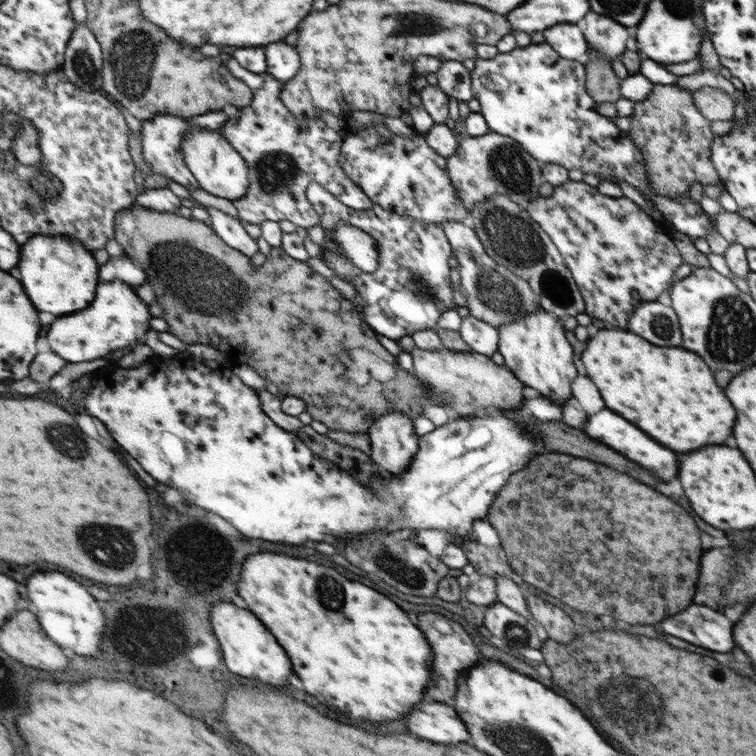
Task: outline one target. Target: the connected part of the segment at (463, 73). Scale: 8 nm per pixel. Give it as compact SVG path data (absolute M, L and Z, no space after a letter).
M443 60L440 62L435 72L439 89L448 97L456 98L457 101L471 99L469 71L459 61Z

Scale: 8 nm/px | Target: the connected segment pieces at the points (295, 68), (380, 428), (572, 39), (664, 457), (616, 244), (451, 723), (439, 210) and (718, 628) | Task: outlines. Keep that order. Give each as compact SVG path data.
M285 42L267 44L263 52L266 59L266 73L277 80L285 82L293 79L301 67L297 49Z
M387 412L366 432L370 438L371 460L391 477L407 471L417 452L418 437L412 420L401 412Z
M575 23L555 24L542 32L544 43L566 60L582 60L586 54L585 38Z
M599 410L595 414L589 414L585 418L585 424L581 424L581 432L587 434L589 438L593 438L593 440L605 444L607 448L623 454L625 458L641 464L643 468L651 470L653 474L657 474L663 480L671 480L671 476L675 476L675 470L677 470L677 466L675 466L675 454L671 450L667 450L667 448L661 448L649 436L645 438L645 434L641 430L637 430L633 424L629 424L621 416L613 414L611 410Z
M567 179L555 185L549 197L540 197L526 203L525 211L557 246L559 254L574 277L579 294L584 301L585 314L606 324L623 328L641 303L657 301L669 288L675 268L681 264L681 255L673 242L651 222L651 218L641 208L626 197L611 198L599 194L596 187L583 181Z
M423 700L423 704L417 704L415 712L407 716L405 726L415 736L431 742L451 744L469 740L466 725L451 704Z
M365 127L361 128L361 130L349 130L343 138L343 146L340 152L340 163L342 164L343 172L347 174L366 193L370 200L377 206L380 206L383 209L390 210L393 213L398 213L399 216L409 216L413 218L413 220L423 220L425 224L442 224L445 220L455 220L455 222L463 222L465 218L467 218L467 212L465 212L465 207L463 207L463 203L457 197L457 192L455 187L451 185L451 179L449 179L449 175L447 174L447 169L445 168L445 158L437 155L429 145L427 145L423 136L415 133L415 138L405 138L405 136L397 136L397 134L389 134L389 140L381 140L381 138L377 135L377 132L373 129L373 127Z
M691 604L691 608L686 608L680 617L687 625L697 627L695 632L687 630L687 626L679 622L675 616L661 620L659 622L661 630L689 644L695 644L713 652L727 652L733 648L731 624L727 618L723 618L723 614L717 614L702 605Z

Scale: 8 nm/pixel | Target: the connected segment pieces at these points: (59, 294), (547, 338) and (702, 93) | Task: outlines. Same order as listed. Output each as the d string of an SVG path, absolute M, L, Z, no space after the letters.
M37 235L23 246L23 260L19 262L19 270L21 270L21 280L25 284L23 288L27 288L27 296L31 296L31 302L39 308L39 312L51 312L55 316L61 316L91 306L95 290L101 283L99 271L102 270L102 266L97 264L91 250L83 242L71 236Z
M537 304L531 314L511 324L499 326L497 332L497 352L503 357L505 368L509 368L515 377L527 384L532 393L533 390L537 390L537 394L534 395L543 394L544 398L553 400L555 406L561 406L571 396L569 384L575 378L571 344L565 340L561 324Z
M703 86L693 91L691 96L699 114L708 121L733 119L733 99L727 93Z

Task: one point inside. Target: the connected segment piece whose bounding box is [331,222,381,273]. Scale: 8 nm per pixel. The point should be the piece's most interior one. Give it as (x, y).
(359, 247)

